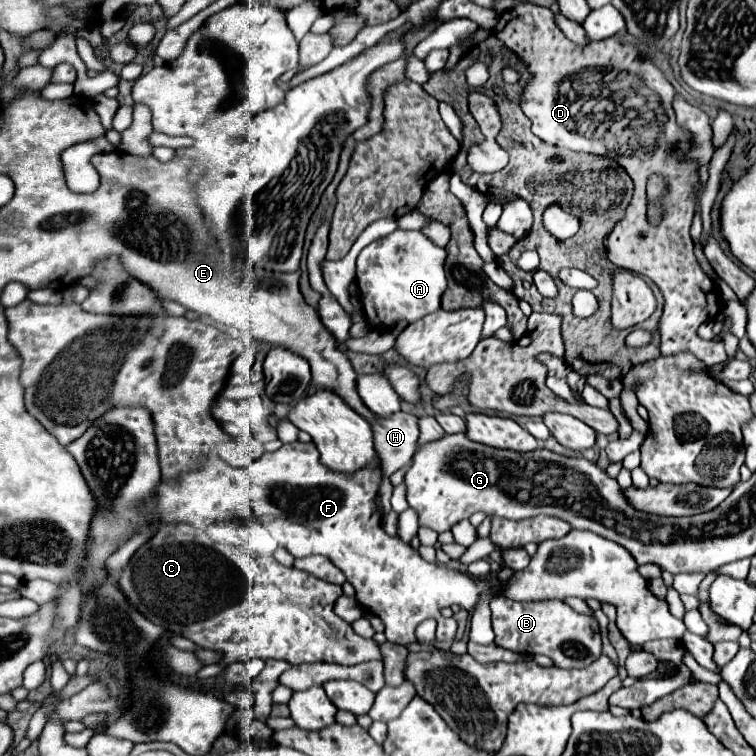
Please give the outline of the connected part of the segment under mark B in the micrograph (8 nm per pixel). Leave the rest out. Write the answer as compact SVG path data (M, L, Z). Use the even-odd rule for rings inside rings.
M497 597L491 601L491 613L495 643L499 647L527 655L547 655L561 669L587 667L601 655L601 635L595 617L577 613L559 599L519 603L507 597Z

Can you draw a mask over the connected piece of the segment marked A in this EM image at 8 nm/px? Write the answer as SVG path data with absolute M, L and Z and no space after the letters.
M393 231L387 237L381 237L367 245L357 257L357 287L361 291L359 299L363 303L365 319L371 327L391 329L397 319L405 319L407 323L415 323L417 319L437 311L441 307L441 295L447 287L445 281L445 249L437 247L431 239L427 239L421 231Z

